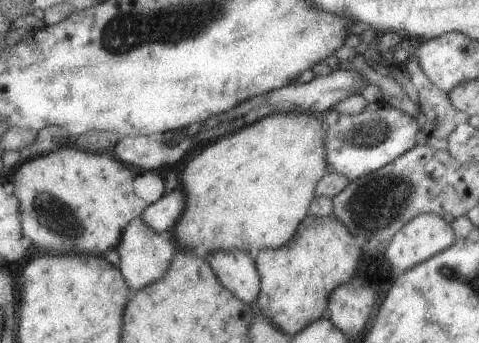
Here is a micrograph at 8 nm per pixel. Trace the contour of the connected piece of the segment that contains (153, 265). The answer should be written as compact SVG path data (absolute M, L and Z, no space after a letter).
M136 217L125 229L123 240L119 243L118 249L121 251L121 263L119 265L128 285L132 289L146 288L150 283L167 275L168 268L175 259L178 247L176 241L172 239L173 232L156 231L151 225L143 220L143 217Z

